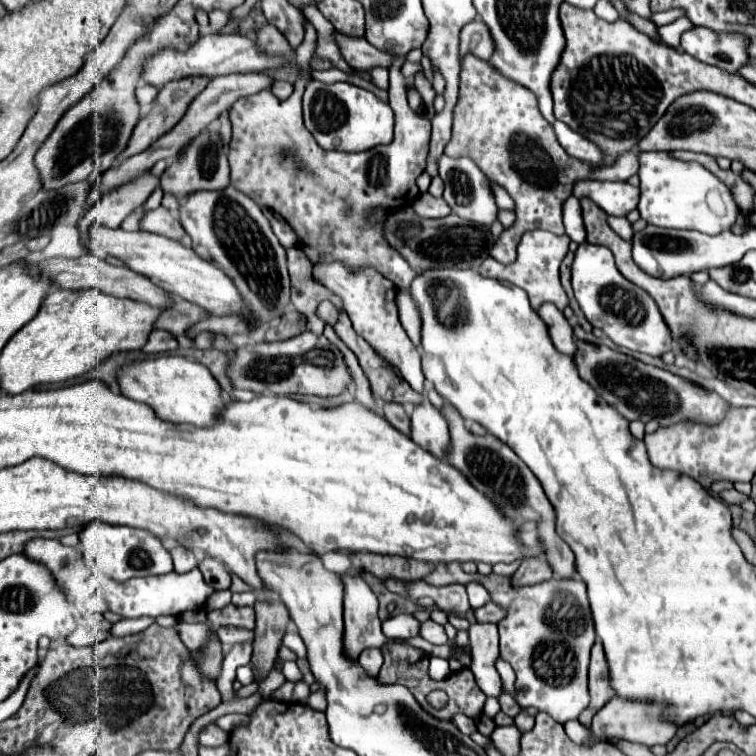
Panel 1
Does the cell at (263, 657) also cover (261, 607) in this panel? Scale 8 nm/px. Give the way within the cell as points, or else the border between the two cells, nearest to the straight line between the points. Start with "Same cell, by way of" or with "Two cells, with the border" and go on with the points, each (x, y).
Same cell, by way of (270, 623)

